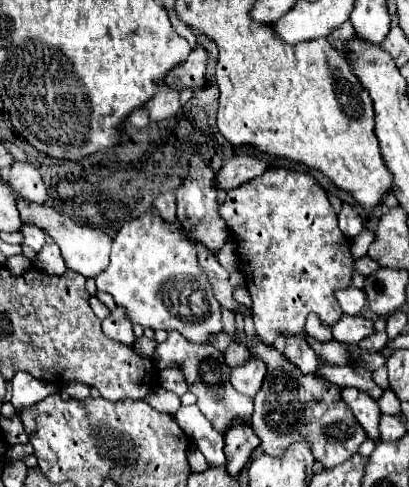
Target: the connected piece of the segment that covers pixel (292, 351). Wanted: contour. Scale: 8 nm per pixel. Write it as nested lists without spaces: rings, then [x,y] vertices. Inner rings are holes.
[[[305,333],[277,339],[275,347],[281,349],[291,363],[295,363],[297,367],[301,367],[303,373],[315,373],[317,371],[319,359],[317,359],[315,351],[309,347]]]

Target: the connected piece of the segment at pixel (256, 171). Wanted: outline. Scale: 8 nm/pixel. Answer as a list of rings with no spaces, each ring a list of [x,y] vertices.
[[[247,153],[233,155],[231,159],[225,161],[221,171],[217,173],[219,189],[239,187],[241,183],[247,183],[247,181],[259,177],[263,171],[267,171],[267,167],[269,167],[269,163],[259,155],[247,155]]]

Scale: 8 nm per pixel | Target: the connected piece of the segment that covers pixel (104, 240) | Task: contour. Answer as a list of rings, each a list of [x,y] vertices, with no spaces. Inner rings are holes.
[[[17,197],[17,206],[23,222],[33,223],[53,237],[53,241],[59,245],[59,249],[63,253],[67,269],[71,269],[71,271],[75,271],[83,277],[95,277],[107,267],[109,253],[111,253],[111,237],[105,231],[93,229],[93,227],[87,227],[87,225],[77,225],[75,221],[67,219],[67,215],[57,213],[50,203],[29,204],[25,199]]]

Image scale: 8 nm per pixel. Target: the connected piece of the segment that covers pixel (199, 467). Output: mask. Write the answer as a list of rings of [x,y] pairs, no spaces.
[[[191,445],[191,447],[187,449],[187,459],[189,459],[189,465],[191,465],[193,471],[205,471],[205,469],[209,467],[207,459],[203,457],[203,453],[201,453],[195,445]]]

